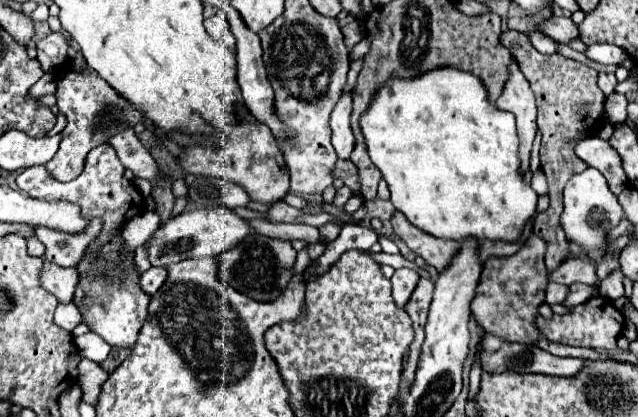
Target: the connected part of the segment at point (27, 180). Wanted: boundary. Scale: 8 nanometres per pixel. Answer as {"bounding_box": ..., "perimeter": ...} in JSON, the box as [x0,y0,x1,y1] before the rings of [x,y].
{"bounding_box":[16,143,152,347],"perimeter":[[[108,143],[92,149],[88,153],[82,175],[70,183],[56,181],[54,177],[48,175],[48,171],[44,167],[28,167],[16,177],[16,185],[20,191],[32,195],[34,199],[44,199],[44,201],[64,199],[64,201],[78,205],[80,215],[86,221],[102,219],[100,235],[90,241],[82,261],[76,265],[76,269],[80,273],[80,281],[78,281],[76,293],[74,293],[74,305],[80,307],[82,323],[90,331],[104,337],[106,343],[116,345],[116,347],[132,347],[136,343],[142,323],[146,321],[148,303],[152,297],[148,293],[144,293],[138,285],[140,273],[136,271],[134,259],[130,259],[124,253],[122,231],[128,221],[132,221],[140,213],[144,213],[146,205],[144,205],[144,197],[136,189],[136,185],[124,177],[124,167],[122,167],[120,159],[116,157],[116,151]]]}

